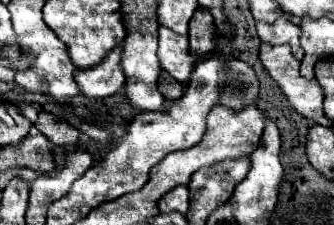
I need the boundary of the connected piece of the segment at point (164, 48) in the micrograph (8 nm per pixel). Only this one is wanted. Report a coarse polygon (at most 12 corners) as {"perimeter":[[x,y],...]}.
{"perimeter":[[159,27],[159,63],[181,83],[195,67],[187,37]]}

